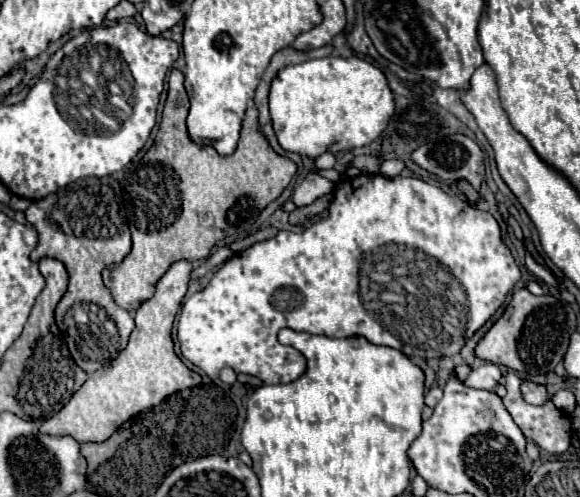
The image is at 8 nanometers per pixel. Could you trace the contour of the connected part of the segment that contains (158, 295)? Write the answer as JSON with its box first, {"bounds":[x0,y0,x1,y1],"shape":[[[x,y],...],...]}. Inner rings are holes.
{"bounds":[40,261,200,443],"shape":[[[176,261],[156,283],[152,299],[144,301],[136,311],[136,327],[130,335],[126,349],[108,367],[92,373],[84,385],[72,395],[72,399],[50,419],[42,421],[40,431],[44,435],[70,435],[78,443],[106,441],[122,423],[142,413],[144,409],[156,407],[168,395],[194,387],[200,383],[200,375],[190,371],[174,353],[170,337],[172,323],[180,303],[186,295],[192,265],[188,261]]]}

